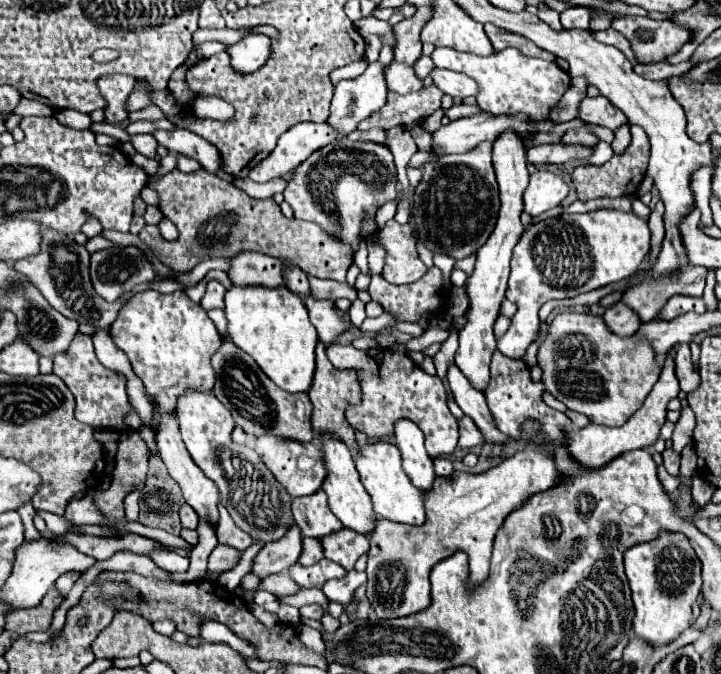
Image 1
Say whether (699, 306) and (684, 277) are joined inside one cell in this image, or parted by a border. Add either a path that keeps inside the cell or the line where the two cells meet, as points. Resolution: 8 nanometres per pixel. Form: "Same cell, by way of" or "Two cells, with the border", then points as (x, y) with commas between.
Two cells, with the border (654, 319), (661, 311), (661, 308), (667, 304), (667, 300), (673, 296), (703, 297)

